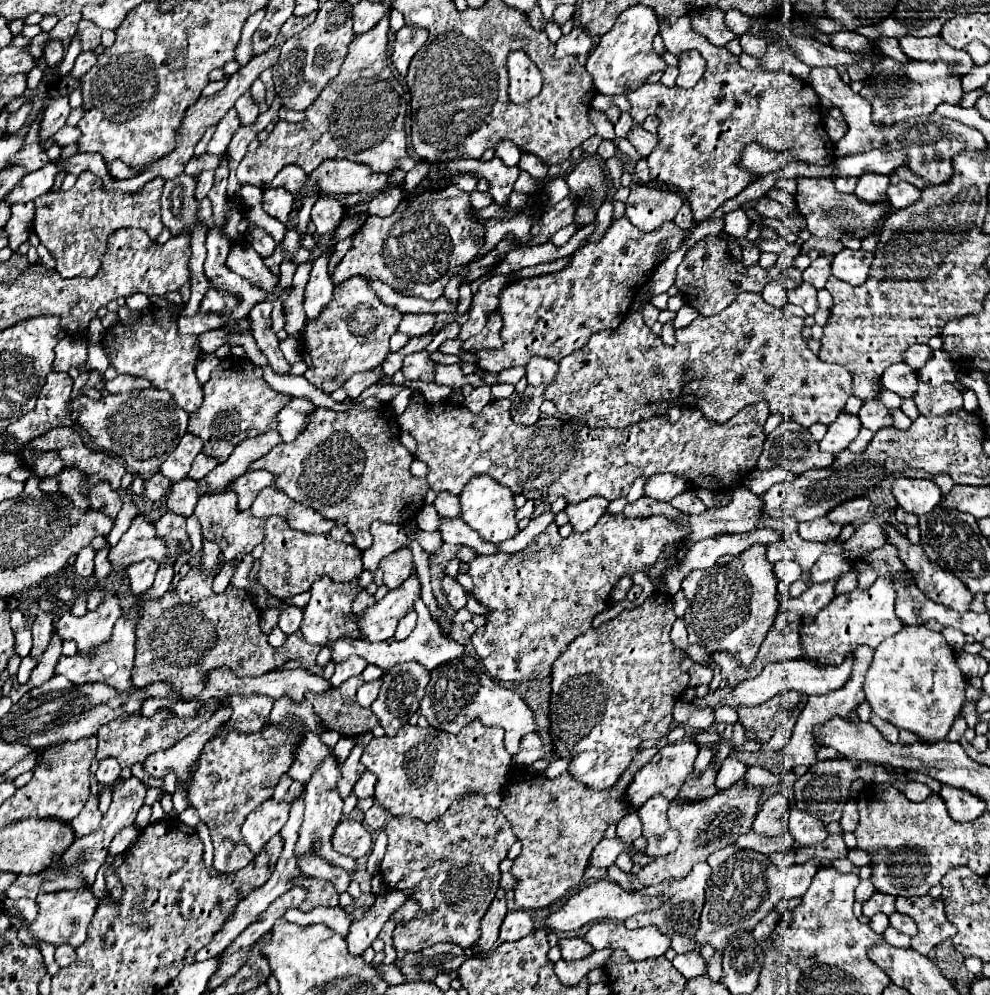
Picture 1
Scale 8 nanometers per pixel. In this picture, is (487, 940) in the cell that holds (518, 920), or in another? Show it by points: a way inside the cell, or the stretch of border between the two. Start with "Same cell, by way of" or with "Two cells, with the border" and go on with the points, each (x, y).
Two cells, with the border (498, 943), (500, 927), (502, 926), (502, 923), (504, 922), (504, 919), (506, 918), (506, 915), (509, 912)

